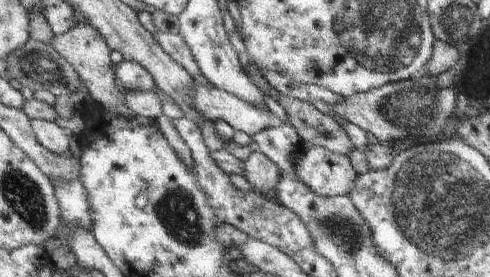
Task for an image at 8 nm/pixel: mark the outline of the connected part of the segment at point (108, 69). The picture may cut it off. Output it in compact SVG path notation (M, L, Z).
M90 24L74 26L68 33L55 34L52 45L60 52L62 57L66 58L70 65L74 65L78 69L78 75L84 79L91 99L94 99L100 105L104 105L110 111L120 113L122 117L134 117L134 111L126 105L124 93L118 87L119 81L116 72L114 73L114 69L112 69L113 63L110 59L112 49L95 27Z

